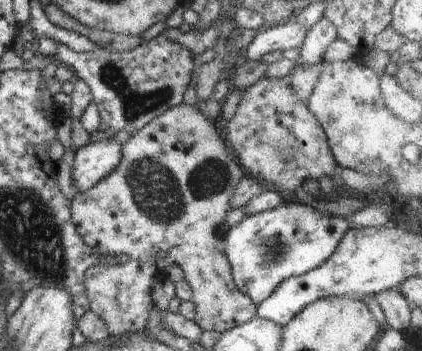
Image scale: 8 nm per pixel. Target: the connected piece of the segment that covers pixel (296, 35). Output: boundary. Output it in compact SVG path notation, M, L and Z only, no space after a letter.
M295 19L278 24L271 25L264 32L260 32L254 37L254 40L248 45L246 52L247 60L252 62L262 61L264 54L280 50L290 50L290 48L299 48L306 38L307 30Z

